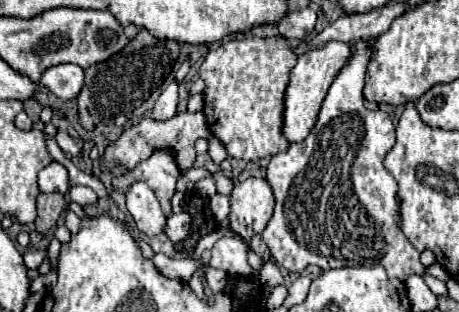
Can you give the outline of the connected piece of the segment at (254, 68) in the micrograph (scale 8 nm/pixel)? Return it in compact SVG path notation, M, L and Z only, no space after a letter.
M282 36L228 40L206 54L198 72L206 84L204 116L208 130L226 146L228 156L256 162L288 148L282 134L282 100L294 64L296 56Z

